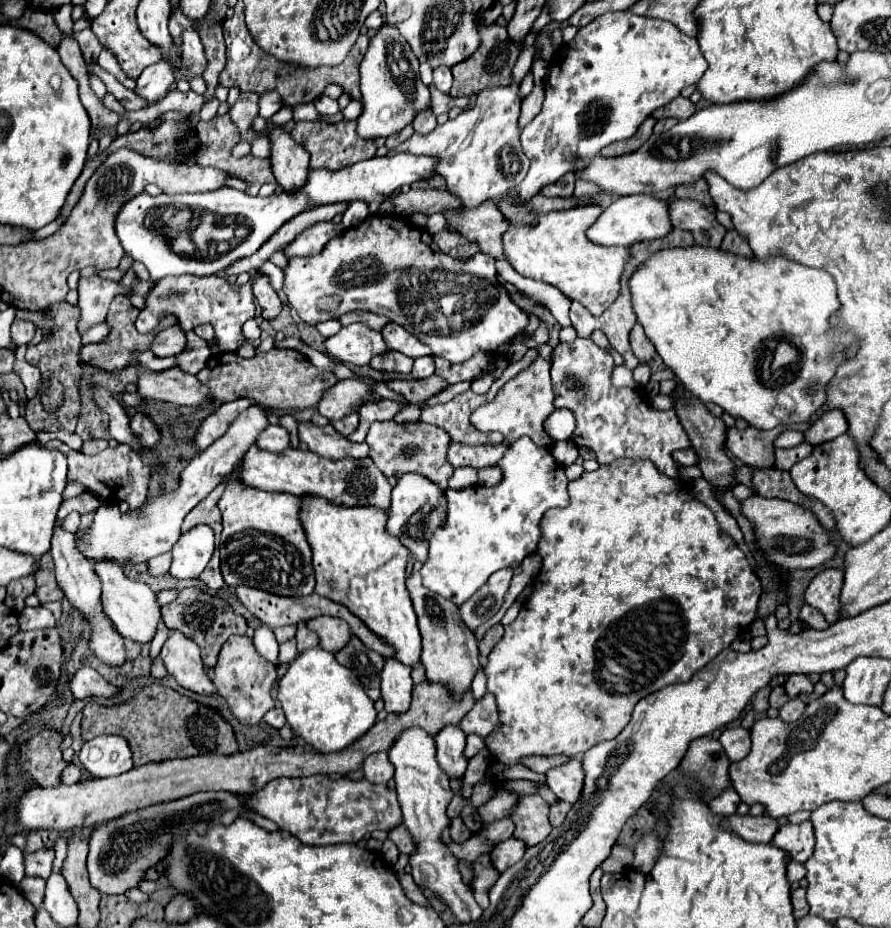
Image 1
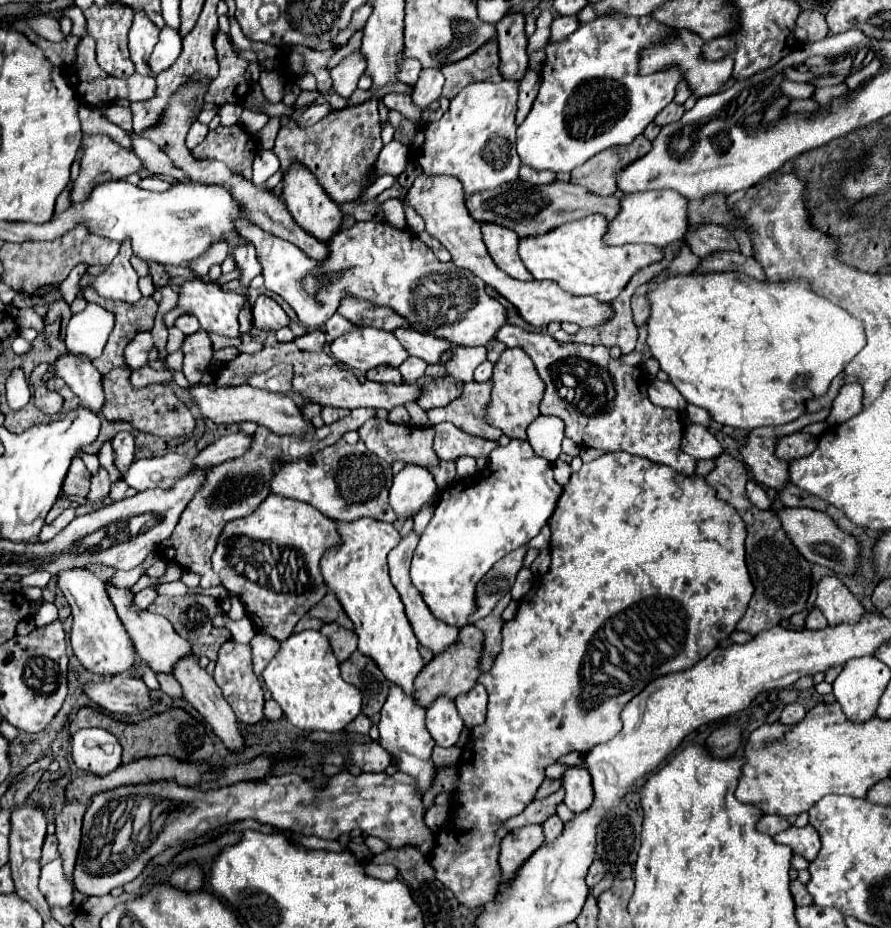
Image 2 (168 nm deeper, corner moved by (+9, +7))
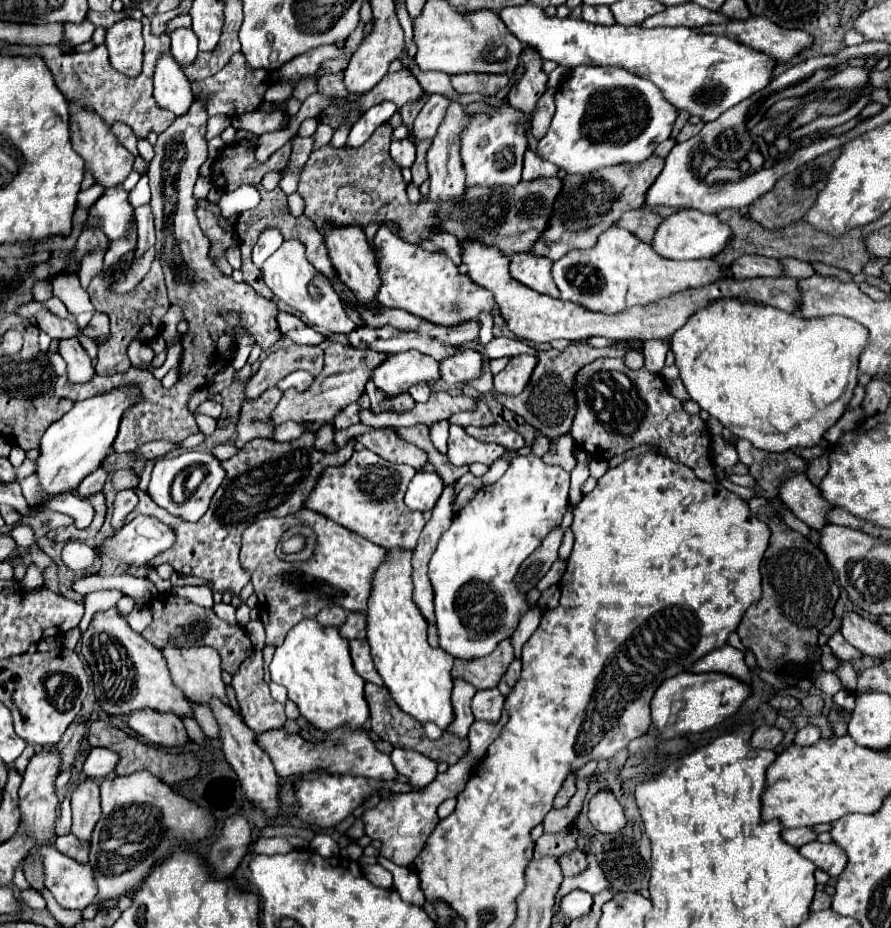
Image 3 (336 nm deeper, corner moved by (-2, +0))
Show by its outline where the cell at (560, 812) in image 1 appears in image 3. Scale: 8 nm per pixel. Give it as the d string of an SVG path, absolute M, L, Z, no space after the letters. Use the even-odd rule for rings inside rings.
M574 849L574 851L566 853L566 855L562 855L558 859L558 863L560 863L562 873L564 875L572 875L572 877L580 875L586 869L586 857L584 857L584 853L580 849Z

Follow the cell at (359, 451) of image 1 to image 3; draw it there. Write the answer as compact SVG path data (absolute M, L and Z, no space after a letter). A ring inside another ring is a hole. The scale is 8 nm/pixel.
M270 387L258 399L248 399L242 403L238 423L236 423L236 447L238 449L242 449L244 443L248 443L250 439L272 437L274 425L270 421L270 413L274 411L280 397L282 397L282 391L276 387Z

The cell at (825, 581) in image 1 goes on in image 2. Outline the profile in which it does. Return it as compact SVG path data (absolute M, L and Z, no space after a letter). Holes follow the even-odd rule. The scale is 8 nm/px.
M827 576L817 588L817 608L823 612L831 626L857 624L865 614L861 602L849 592L849 588L835 576Z

